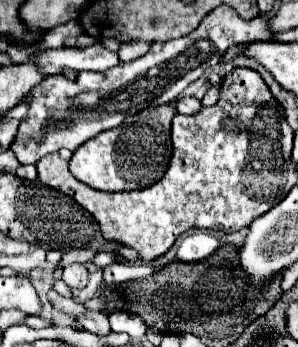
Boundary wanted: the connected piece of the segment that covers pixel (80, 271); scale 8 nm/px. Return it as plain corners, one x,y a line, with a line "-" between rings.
73,263
73,265
67,265
63,269
63,281
71,287
71,289
83,289
87,285
87,277
89,277
89,271
85,265
81,263

